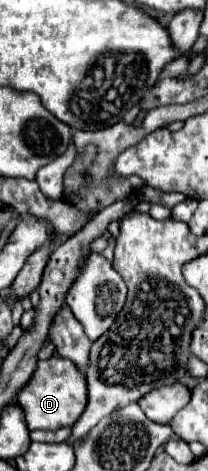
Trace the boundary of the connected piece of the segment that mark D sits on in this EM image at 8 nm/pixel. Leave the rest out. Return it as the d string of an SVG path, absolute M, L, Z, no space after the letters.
M61 356L39 360L31 380L17 394L17 404L25 412L29 430L57 430L63 426L73 426L73 422L77 422L87 404L85 374L73 368L73 364Z

